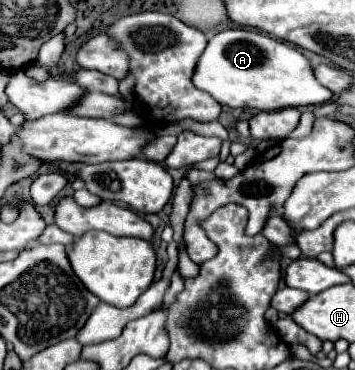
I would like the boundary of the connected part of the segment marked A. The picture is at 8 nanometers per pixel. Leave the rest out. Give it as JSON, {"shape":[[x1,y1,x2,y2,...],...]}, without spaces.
{"shape":[[225,29,209,39,205,53,193,75,197,89,207,91,221,105,275,111,285,107,323,105,333,99,333,93,317,83,311,61,293,45,271,39,253,29]]}

